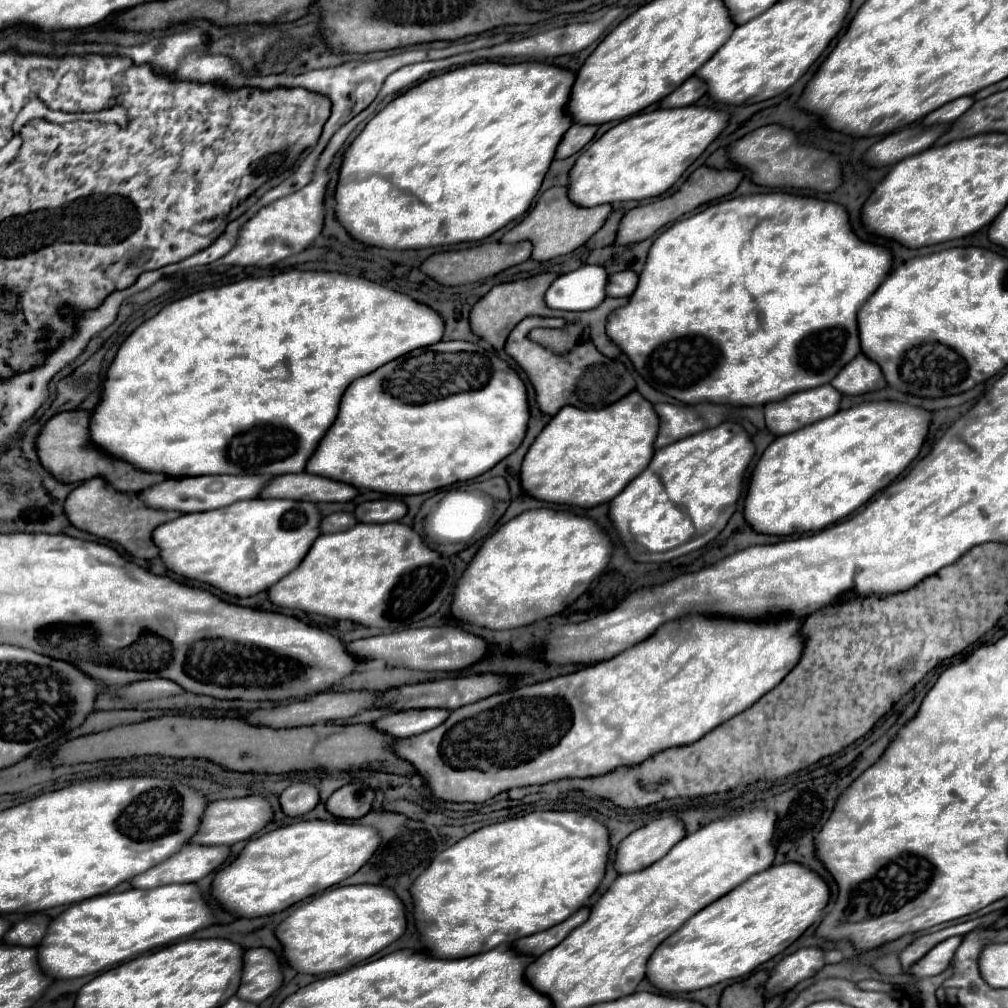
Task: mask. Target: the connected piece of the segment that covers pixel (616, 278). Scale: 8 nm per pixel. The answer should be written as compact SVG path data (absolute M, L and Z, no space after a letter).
M624 270L610 276L610 284L606 288L608 296L632 296L638 286L638 274L632 270Z

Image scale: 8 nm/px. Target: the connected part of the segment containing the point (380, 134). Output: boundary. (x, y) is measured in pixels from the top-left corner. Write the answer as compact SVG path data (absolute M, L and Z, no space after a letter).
M476 62L416 84L408 92L394 98L384 110L380 110L346 150L340 168L340 180L336 186L336 218L356 240L388 250L408 250L408 248L420 250L430 246L448 246L448 244L488 238L496 230L504 228L508 222L520 218L530 208L534 196L538 194L540 184L548 172L550 162L554 160L562 136L566 134L568 126L574 124L574 118L568 114L568 98L572 94L574 82L576 82L574 70L546 62L514 62L514 64Z

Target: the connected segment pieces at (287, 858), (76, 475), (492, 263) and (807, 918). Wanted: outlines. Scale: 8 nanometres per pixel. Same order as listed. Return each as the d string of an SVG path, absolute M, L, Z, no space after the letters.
M326 818L326 820L300 820L290 826L272 830L252 842L242 850L242 854L228 866L224 866L212 884L214 896L220 900L220 904L242 918L256 918L264 914L282 912L288 906L302 902L308 896L314 896L318 892L324 892L330 886L336 886L338 882L350 878L356 874L380 848L382 838L380 832L366 824L352 824L338 818Z
M66 410L56 416L52 416L46 426L42 428L36 448L40 462L46 466L46 470L58 480L58 482L84 482L94 476L106 478L116 490L132 490L132 492L142 492L150 486L156 486L166 480L166 474L158 472L146 472L140 468L130 466L128 462L114 458L100 450L92 440L90 440L90 410Z
M528 240L518 242L518 244L484 242L480 246L472 246L472 248L464 248L464 250L436 252L428 260L422 262L420 270L444 286L460 286L460 284L470 284L470 282L478 282L488 276L494 276L510 266L516 266L516 264L528 260L530 256L532 256L532 242L528 242Z
M798 862L770 866L770 870L754 874L754 878L748 878L742 886L734 888L730 894L726 894L726 898L720 898L718 902L712 902L700 910L694 918L690 918L690 922L686 922L686 926L682 926L682 930L666 938L666 942L662 942L662 946L652 954L646 976L654 986L668 994L694 992L724 980L742 978L794 944L818 920L828 902L830 886L808 866Z

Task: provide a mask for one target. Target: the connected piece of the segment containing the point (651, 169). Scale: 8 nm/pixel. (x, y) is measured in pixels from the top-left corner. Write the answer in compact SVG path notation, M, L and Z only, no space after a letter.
M694 104L684 108L658 108L630 116L610 128L602 138L594 140L576 160L574 168L570 170L570 198L574 198L574 202L578 202L580 206L656 198L676 184L676 180L688 170L688 166L694 164L694 160L724 132L728 122L728 112Z

